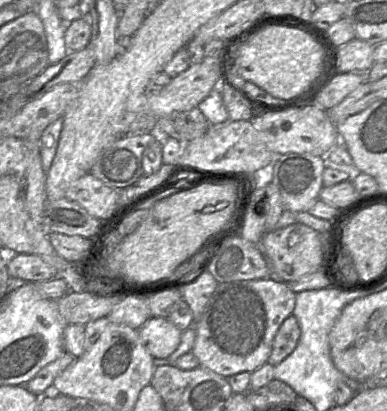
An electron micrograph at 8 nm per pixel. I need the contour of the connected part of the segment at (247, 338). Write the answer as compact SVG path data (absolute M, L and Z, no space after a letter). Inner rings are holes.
M271 277L218 283L207 311L193 325L196 338L192 353L199 360L200 366L226 378L244 371L252 373L268 362L274 337L283 321L293 314L295 303L296 293L285 283Z

